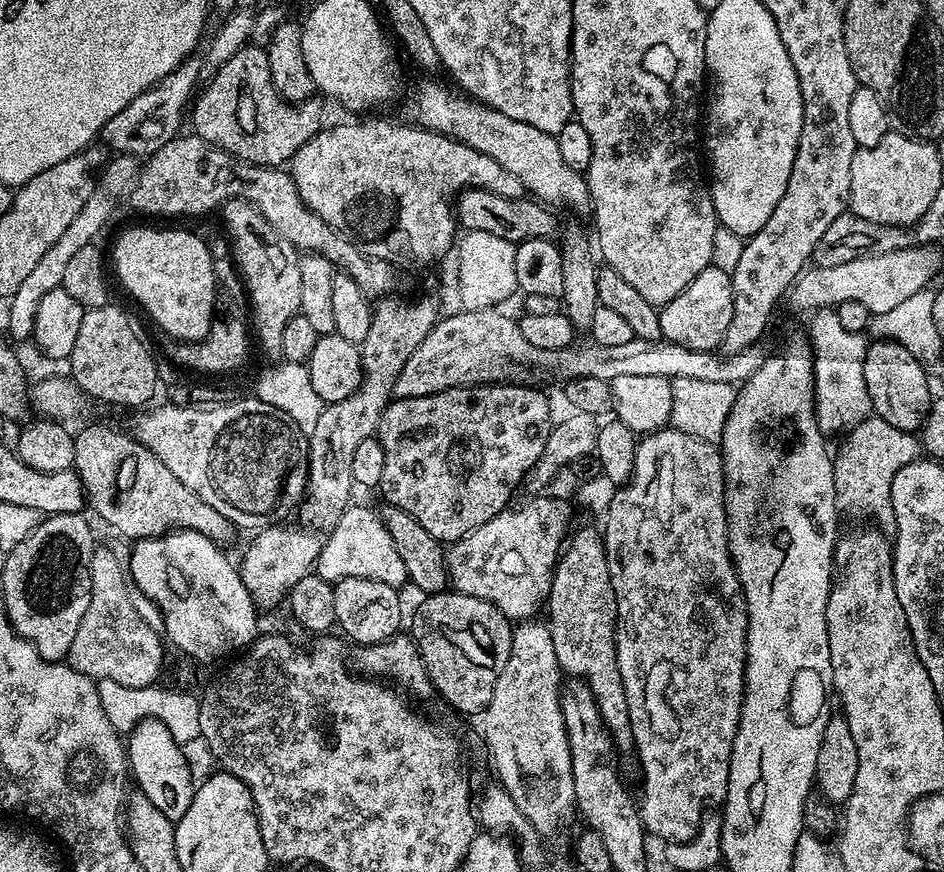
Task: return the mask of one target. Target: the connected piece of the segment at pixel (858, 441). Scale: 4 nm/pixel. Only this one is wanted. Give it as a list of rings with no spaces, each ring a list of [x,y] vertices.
[[[877,416],[862,420],[854,429],[835,453],[833,468],[835,486],[842,486],[840,494],[846,500],[860,500],[854,506],[854,516],[858,516],[891,499],[894,474],[921,457],[922,442],[917,435],[902,432]]]

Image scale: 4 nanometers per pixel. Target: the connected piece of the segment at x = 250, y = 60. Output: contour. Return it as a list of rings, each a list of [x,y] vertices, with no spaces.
[[[245,46],[235,52],[230,59],[215,69],[212,81],[200,92],[196,105],[191,105],[191,131],[207,144],[213,144],[221,152],[228,152],[237,161],[245,164],[267,164],[284,166],[302,145],[310,142],[322,127],[320,121],[320,104],[315,98],[303,102],[289,102],[280,95],[272,83],[268,53],[260,46]]]

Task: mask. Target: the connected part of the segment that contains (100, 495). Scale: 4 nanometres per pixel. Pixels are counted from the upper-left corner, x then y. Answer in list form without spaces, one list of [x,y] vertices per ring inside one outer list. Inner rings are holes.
[[[84,428],[75,433],[74,467],[84,483],[89,506],[133,541],[183,530],[223,542],[232,532],[231,522],[208,498],[182,482],[162,458],[128,436],[115,436],[108,428]]]

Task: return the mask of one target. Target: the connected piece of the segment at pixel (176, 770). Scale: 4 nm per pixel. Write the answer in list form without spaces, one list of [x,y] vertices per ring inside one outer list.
[[[156,720],[142,721],[126,740],[126,759],[131,771],[136,771],[136,780],[139,791],[158,811],[163,812],[165,818],[173,822],[181,820],[190,810],[190,802],[194,795],[194,783],[192,784],[193,765],[186,755],[185,749],[177,743],[166,725]]]

